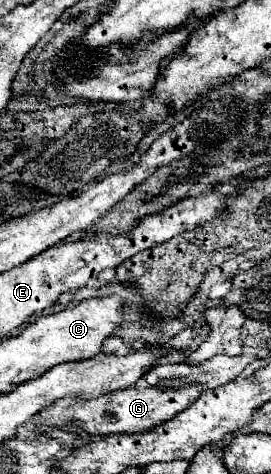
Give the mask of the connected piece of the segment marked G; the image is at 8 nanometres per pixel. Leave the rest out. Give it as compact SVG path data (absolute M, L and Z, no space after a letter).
M184 386L184 390L160 390L160 388L126 388L110 394L102 394L92 400L76 400L76 398L62 398L52 402L44 408L38 418L36 434L46 432L48 428L62 426L62 416L68 424L84 430L92 436L106 436L106 434L142 434L150 432L162 422L174 418L180 410L192 404L202 392L202 386Z

